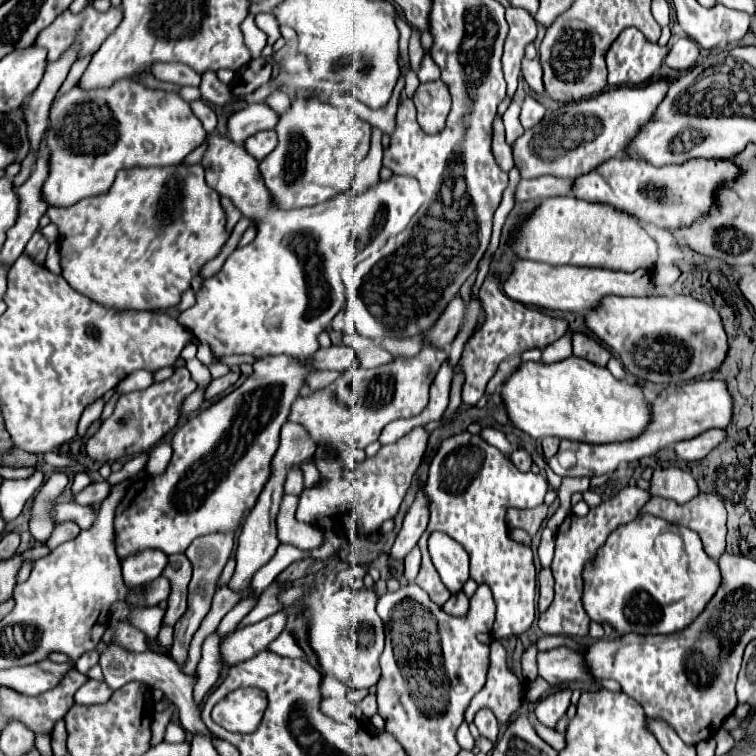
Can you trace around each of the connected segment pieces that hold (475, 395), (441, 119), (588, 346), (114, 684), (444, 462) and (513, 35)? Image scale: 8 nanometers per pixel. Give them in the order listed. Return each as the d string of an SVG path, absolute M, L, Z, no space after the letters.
M487 273L483 285L479 287L479 299L481 299L481 307L485 311L485 321L475 331L475 335L467 341L459 363L453 367L455 374L461 372L465 377L465 383L461 387L462 401L471 406L475 406L481 399L489 379L495 375L495 371L503 359L507 359L511 355L521 355L523 351L527 351L531 347L549 345L569 333L569 323L565 319L549 317L537 309L525 307L523 303L509 299L501 289L501 277L497 273Z
M441 81L421 83L415 91L413 103L417 107L417 121L427 133L443 131L451 109L451 95Z
M573 333L571 339L573 339L573 355L583 357L583 359L597 363L597 365L607 365L611 353L601 343L587 337L585 333Z
M111 643L109 647L103 649L101 653L101 659L99 659L99 665L103 669L103 675L105 675L105 683L111 687L111 689L119 689L131 681L139 681L139 683L145 683L149 685L151 689L161 689L173 703L175 707L179 709L179 717L181 717L181 725L185 727L185 731L193 733L193 735L203 735L203 737L209 737L211 741L215 741L217 737L207 729L207 725L203 723L201 719L201 709L199 705L195 703L193 699L193 689L195 689L195 683L197 683L197 677L195 675L183 675L183 671L179 671L179 667L173 663L171 657L161 657L161 655L155 655L151 651L143 651L143 653L135 653L135 651L127 651L125 647L117 645L117 643Z
M465 431L441 443L437 455L429 463L429 479L423 489L429 501L429 525L419 539L423 563L417 585L439 607L449 599L451 594L435 571L427 549L427 539L433 531L447 533L467 549L471 557L471 579L487 583L493 591L497 605L497 621L491 633L493 639L525 633L535 619L537 608L536 568L531 549L509 539L505 513L509 507L531 509L543 503L548 490L547 479L533 475L531 471L519 473L495 447L487 445L479 435Z
M507 7L507 23L509 23L509 35L505 39L501 61L503 61L503 75L507 81L507 95L513 97L521 77L523 49L529 41L537 37L537 25L525 9L517 7Z

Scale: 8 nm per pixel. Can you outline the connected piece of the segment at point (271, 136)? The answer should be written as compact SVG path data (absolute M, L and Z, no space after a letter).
M259 131L245 141L245 149L255 159L265 159L277 147L277 131Z

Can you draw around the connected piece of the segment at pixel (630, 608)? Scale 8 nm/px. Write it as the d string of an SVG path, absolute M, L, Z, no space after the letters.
M643 515L627 525L621 525L617 531L609 535L605 547L597 553L593 565L585 567L583 579L583 607L593 621L609 621L613 629L621 635L669 635L687 629L705 611L705 607L721 587L721 569L717 561L703 551L701 539L695 531L667 523L653 515Z

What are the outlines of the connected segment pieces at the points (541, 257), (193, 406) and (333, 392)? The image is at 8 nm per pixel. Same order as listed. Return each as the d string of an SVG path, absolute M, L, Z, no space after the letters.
M575 195L545 199L531 215L525 229L515 233L511 245L521 259L543 261L549 265L587 265L635 271L637 267L655 269L657 263L657 245L633 215Z
M197 389L193 395L189 395L189 399L183 403L183 415L189 415L189 413L195 413L203 403L203 391Z
M425 343L415 357L395 357L391 363L371 371L347 371L333 387L313 391L311 397L299 397L289 421L301 423L319 445L331 443L341 453L365 449L379 439L387 423L401 417L415 417L427 407L429 387L447 359L449 353L445 349Z

